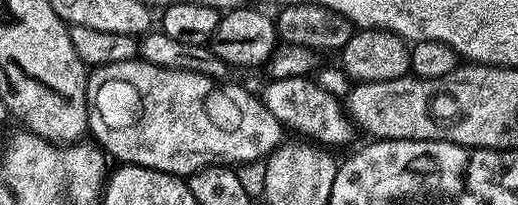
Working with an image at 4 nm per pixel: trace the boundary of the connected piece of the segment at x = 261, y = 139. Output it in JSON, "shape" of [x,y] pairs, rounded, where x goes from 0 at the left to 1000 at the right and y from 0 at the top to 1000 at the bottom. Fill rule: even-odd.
{"shape":[[[259,293],[255,302],[239,302],[237,312],[207,312],[205,322],[185,327],[170,366],[168,415],[172,424],[172,532],[176,541],[176,576],[183,610],[176,634],[176,673],[180,654],[178,688],[185,698],[185,707],[193,712],[197,732],[203,737],[205,756],[212,776],[228,771],[224,785],[228,795],[245,805],[245,810],[274,810],[276,820],[292,820],[293,829],[305,829],[307,839],[322,839],[324,849],[340,849],[344,859],[363,859],[367,849],[375,849],[376,839],[384,839],[386,829],[398,829],[403,810],[438,810],[444,820],[463,815],[463,790],[496,790],[502,795],[506,780],[512,780],[519,766],[529,732],[535,727],[537,712],[544,707],[546,673],[542,673],[542,654],[546,659],[546,620],[539,585],[531,585],[531,566],[523,566],[523,546],[515,546],[515,527],[512,512],[504,502],[502,473],[479,459],[477,444],[471,439],[465,420],[434,420],[442,410],[429,410],[425,395],[413,390],[409,380],[402,380],[400,371],[384,371],[376,351],[353,351],[351,341],[332,341],[330,332],[307,332],[299,312],[292,312],[290,302],[274,302],[270,293]]]}

